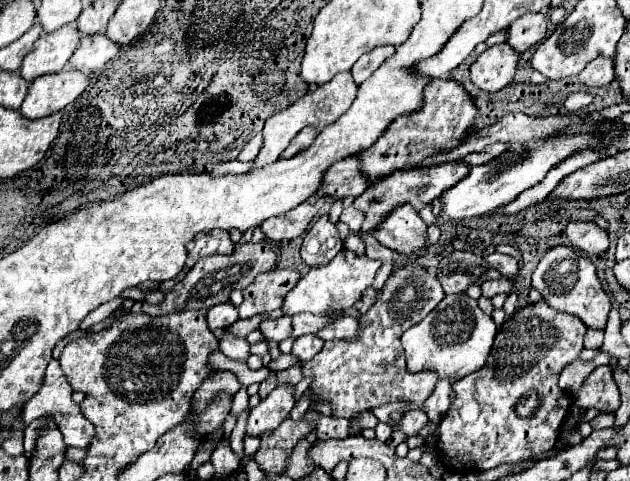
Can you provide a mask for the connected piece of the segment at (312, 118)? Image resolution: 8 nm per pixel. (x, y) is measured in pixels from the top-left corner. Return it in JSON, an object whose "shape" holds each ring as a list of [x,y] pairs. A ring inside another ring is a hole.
{"shape":[[[342,72],[342,74],[334,76],[328,84],[316,86],[314,90],[306,92],[300,100],[296,100],[296,102],[294,102],[292,106],[288,106],[286,110],[282,110],[282,112],[270,116],[270,118],[266,120],[266,124],[264,124],[264,130],[262,130],[264,142],[262,142],[262,148],[260,148],[258,156],[254,158],[254,168],[262,168],[262,166],[272,164],[272,162],[284,152],[284,148],[290,144],[290,140],[292,140],[304,126],[316,126],[320,132],[324,126],[336,122],[336,120],[352,106],[354,98],[356,98],[356,90],[358,90],[358,86],[354,84],[350,72]]]}

